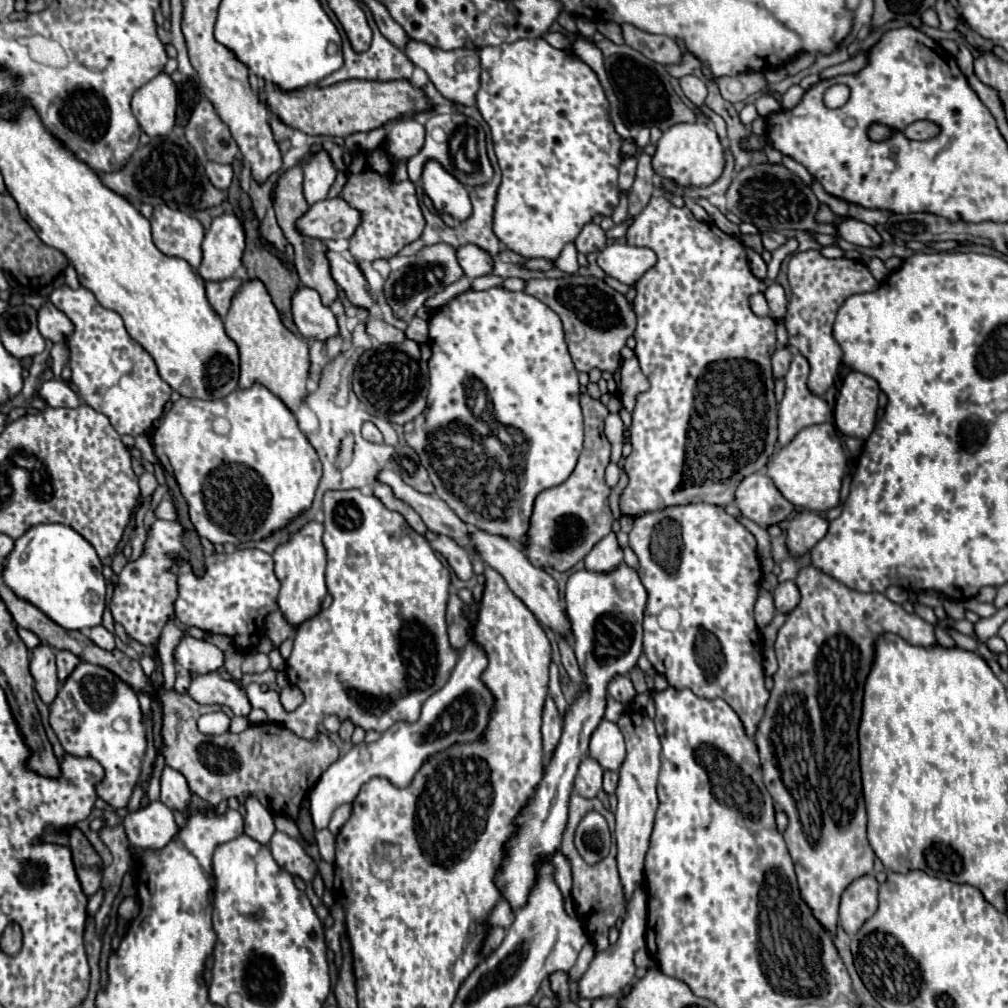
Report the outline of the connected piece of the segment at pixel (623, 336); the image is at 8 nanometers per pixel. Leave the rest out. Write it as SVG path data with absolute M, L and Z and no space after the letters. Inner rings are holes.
M566 275L560 279L530 279L526 293L546 303L564 323L570 357L578 371L600 369L614 373L620 365L620 349L636 329L636 313L626 295L608 287L604 279Z

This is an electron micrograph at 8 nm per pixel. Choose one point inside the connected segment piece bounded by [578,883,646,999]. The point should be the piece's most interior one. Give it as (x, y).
(611, 969)

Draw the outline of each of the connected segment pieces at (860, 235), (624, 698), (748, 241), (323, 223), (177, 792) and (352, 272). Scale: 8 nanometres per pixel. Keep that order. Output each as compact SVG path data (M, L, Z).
M846 219L844 223L840 223L838 235L860 247L880 247L882 245L882 237L878 235L878 231L872 225L866 225L854 219Z
M614 677L614 681L610 681L610 689L608 689L608 695L612 699L616 699L618 703L624 703L624 705L630 705L636 697L636 691L634 691L634 685L628 677Z
M741 235L740 239L745 247L750 247L759 254L765 250L760 235Z
M334 197L312 205L308 213L298 219L296 227L302 235L316 237L320 241L334 241L350 239L360 223L360 211L350 207L342 197Z
M164 767L160 775L160 801L168 805L170 809L186 809L190 799L190 789L186 785L186 779L172 767Z
M326 251L326 259L330 263L330 271L332 271L332 277L334 281L346 291L348 299L356 305L356 307L366 307L370 309L372 307L372 299L368 297L366 293L366 287L364 287L364 277L358 269L358 265L352 261L352 259L346 259L342 257L340 253L336 251Z

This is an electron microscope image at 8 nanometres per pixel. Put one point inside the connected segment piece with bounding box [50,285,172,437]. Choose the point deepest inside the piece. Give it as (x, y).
(115, 375)

